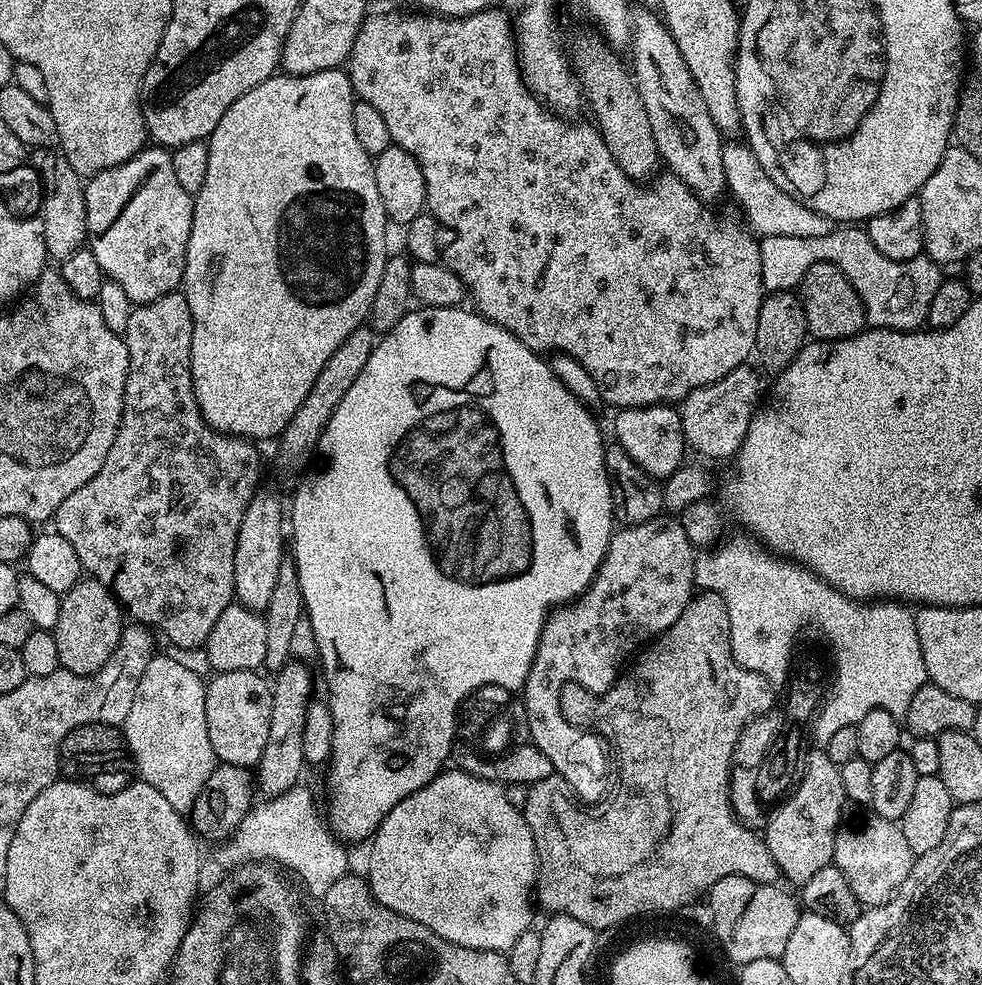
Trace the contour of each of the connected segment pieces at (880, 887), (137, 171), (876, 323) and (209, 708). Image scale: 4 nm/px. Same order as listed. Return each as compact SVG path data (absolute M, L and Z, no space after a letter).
M871 810L865 812L865 816L858 817L849 828L844 826L837 831L832 859L834 867L842 870L846 882L850 882L850 890L854 890L861 905L879 906L891 900L899 892L902 882L906 882L906 878L910 874L914 857L910 846L906 846L906 838L902 838L902 830L897 821L882 818Z
M148 146L134 158L114 166L110 170L102 170L96 176L91 177L84 185L84 197L86 198L86 222L88 223L87 247L92 249L94 258L98 258L98 266L104 272L107 279L112 280L126 294L126 298L132 300L133 305L139 306L149 304L166 294L177 291L181 287L184 279L184 267L186 266L186 254L188 253L188 243L190 242L190 226L194 218L194 199L193 193L182 190L178 178L174 175L174 162L172 161L172 152L165 150L160 146Z
M836 226L832 233L822 238L766 236L760 240L760 257L760 282L765 293L799 289L810 266L830 262L838 266L838 270L846 274L850 286L854 286L864 307L865 321L874 328L893 328L899 332L919 329L927 321L930 301L942 279L941 265L929 260L927 255L921 254L912 260L886 258L860 226Z
M256 670L217 672L204 685L206 698L206 734L214 746L217 761L243 768L259 764L266 738L270 734L272 686Z

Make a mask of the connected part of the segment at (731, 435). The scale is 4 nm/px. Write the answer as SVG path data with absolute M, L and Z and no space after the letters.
M752 366L730 370L726 378L718 378L718 382L710 382L694 390L678 408L685 445L691 451L693 448L698 455L709 456L712 460L735 457L746 438L752 415L755 414L761 400L760 380Z

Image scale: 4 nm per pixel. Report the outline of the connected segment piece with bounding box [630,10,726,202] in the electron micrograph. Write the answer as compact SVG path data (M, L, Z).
M636 10L631 13L632 20L632 60L630 59L630 71L636 81L636 89L642 98L642 106L646 106L646 114L650 118L650 126L654 134L654 142L656 148L660 152L661 161L666 165L667 171L685 184L687 188L691 188L701 200L705 202L713 202L719 198L720 194L725 193L726 187L724 182L724 171L722 170L722 133L718 130L718 126L714 126L714 118L710 118L710 110L706 110L706 102L702 102L702 94L698 94L698 86L694 82L694 78L690 74L690 70L686 66L686 58L682 58L682 54L678 54L678 42L674 42L674 38L670 34L670 30L663 22L663 19L655 11L652 10Z

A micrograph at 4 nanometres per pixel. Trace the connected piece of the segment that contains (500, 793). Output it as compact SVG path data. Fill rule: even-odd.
M441 770L429 784L422 786L422 790L410 794L410 798L402 798L402 802L398 802L398 806L394 806L394 810L390 810L390 814L386 814L386 818L382 818L375 836L370 840L372 853L368 856L366 879L368 885L372 887L374 898L378 898L378 902L382 902L382 906L426 926L426 930L446 938L446 942L454 942L458 946L466 946L474 950L507 953L508 949L514 946L514 942L518 942L518 938L522 938L522 934L533 927L532 904L534 908L537 866L534 834L526 822L523 811L515 808L509 801L505 785L496 784L493 780L483 780L481 776L475 776L469 772L448 771Z

